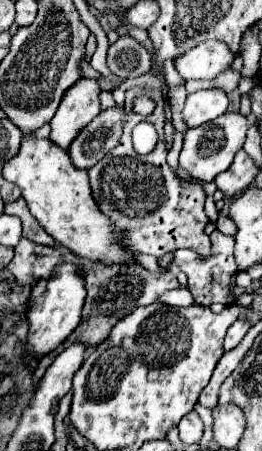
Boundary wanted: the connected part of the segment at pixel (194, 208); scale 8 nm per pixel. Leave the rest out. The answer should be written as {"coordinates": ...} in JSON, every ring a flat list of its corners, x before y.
{"coordinates":[[129,89,125,97,125,107,133,109,133,101,139,95,147,95,155,101,155,111,151,115,137,115,129,113,131,117,125,121,123,137,119,145,111,151,111,155,105,155,99,163,95,163,89,169,89,179,91,179,91,191,97,207,101,209,103,215,111,219,115,229,121,231,121,243,131,247,133,251,149,253,153,257,163,257,179,247,195,251,199,257,207,259,211,257,211,241,209,235,205,235,205,225,207,225,207,215,203,211,205,203,205,189,199,183,189,183,181,185,181,179,173,173,173,169,167,165,167,149,165,143,159,141,155,149,149,155,139,155,135,153,131,145,131,129,139,121,149,121,155,125,157,133,163,133,167,115,165,115,165,99,157,91,149,89]]}

